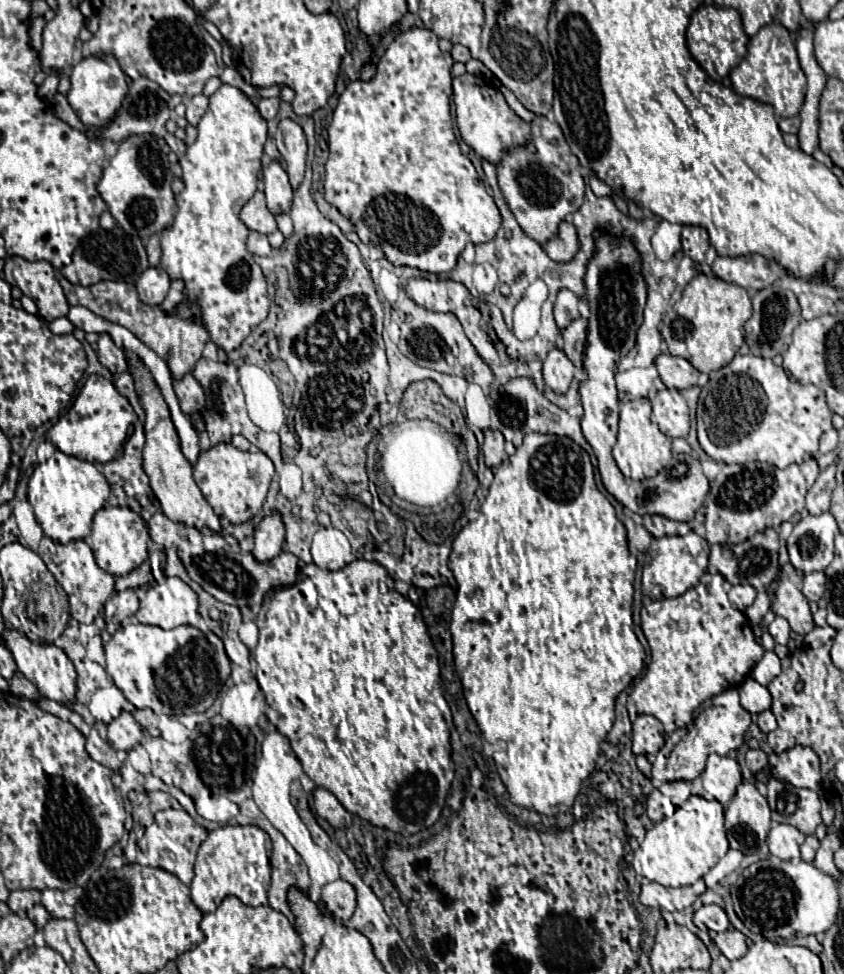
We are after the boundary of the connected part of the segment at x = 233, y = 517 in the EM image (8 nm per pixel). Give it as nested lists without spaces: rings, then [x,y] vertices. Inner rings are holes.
[[[218,443],[210,447],[198,457],[194,467],[194,481],[204,493],[204,499],[210,503],[218,517],[224,517],[230,523],[244,523],[260,511],[272,477],[274,463],[262,451],[240,451],[230,443]]]

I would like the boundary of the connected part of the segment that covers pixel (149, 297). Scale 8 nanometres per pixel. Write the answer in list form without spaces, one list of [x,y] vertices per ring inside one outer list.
[[[148,267],[140,275],[136,289],[138,289],[142,303],[160,305],[168,293],[168,289],[170,289],[170,277],[162,267]]]

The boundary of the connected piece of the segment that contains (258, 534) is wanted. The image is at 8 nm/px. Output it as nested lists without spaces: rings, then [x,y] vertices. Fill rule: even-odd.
[[[280,513],[266,515],[254,531],[254,549],[252,555],[258,561],[270,561],[282,551],[286,537],[286,527]]]

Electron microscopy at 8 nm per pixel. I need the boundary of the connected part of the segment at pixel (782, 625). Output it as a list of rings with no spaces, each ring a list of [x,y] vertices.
[[[776,617],[776,619],[770,623],[768,633],[774,637],[776,643],[786,645],[788,639],[790,639],[790,625],[788,625],[788,621],[786,621],[784,617]]]

